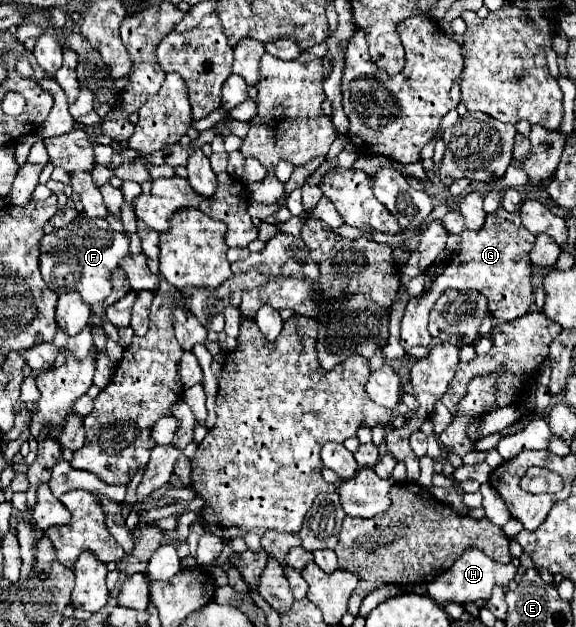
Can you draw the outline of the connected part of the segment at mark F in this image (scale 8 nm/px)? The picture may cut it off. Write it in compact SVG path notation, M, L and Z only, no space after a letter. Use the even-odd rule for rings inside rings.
M83 217L77 223L69 223L41 239L39 267L49 289L57 295L77 291L89 305L101 303L111 293L113 271L119 269L123 257L129 255L129 237L109 227L105 219Z

